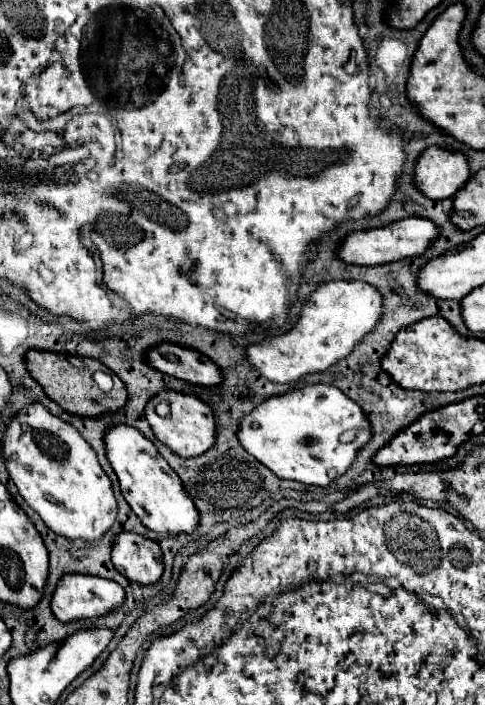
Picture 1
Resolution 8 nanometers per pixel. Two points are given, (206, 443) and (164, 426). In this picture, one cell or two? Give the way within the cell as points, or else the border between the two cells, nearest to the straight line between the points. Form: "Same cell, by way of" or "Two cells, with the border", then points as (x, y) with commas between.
Same cell, by way of (200, 447), (183, 440)

